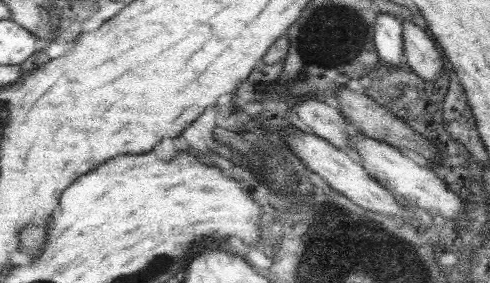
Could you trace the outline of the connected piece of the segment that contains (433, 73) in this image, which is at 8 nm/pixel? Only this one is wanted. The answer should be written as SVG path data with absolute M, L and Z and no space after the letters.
M403 21L402 57L413 74L424 81L434 81L443 71L439 51L426 32L411 21Z

